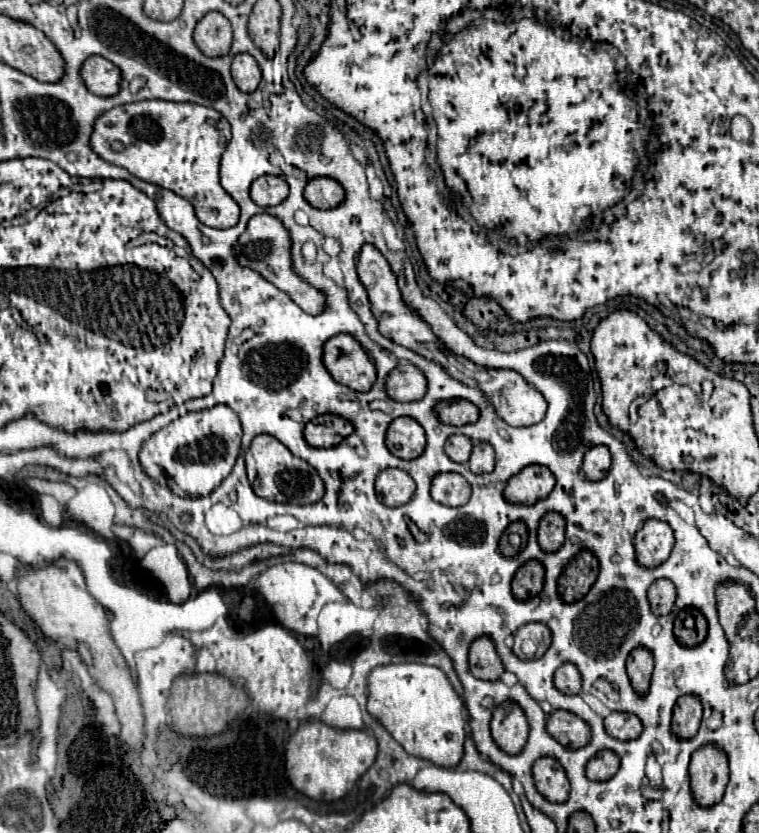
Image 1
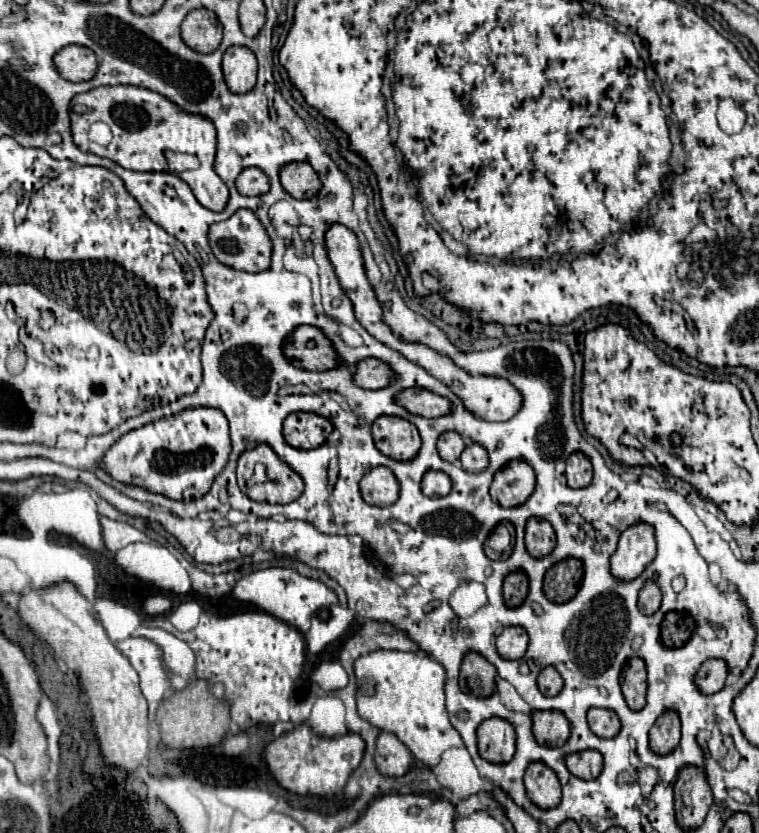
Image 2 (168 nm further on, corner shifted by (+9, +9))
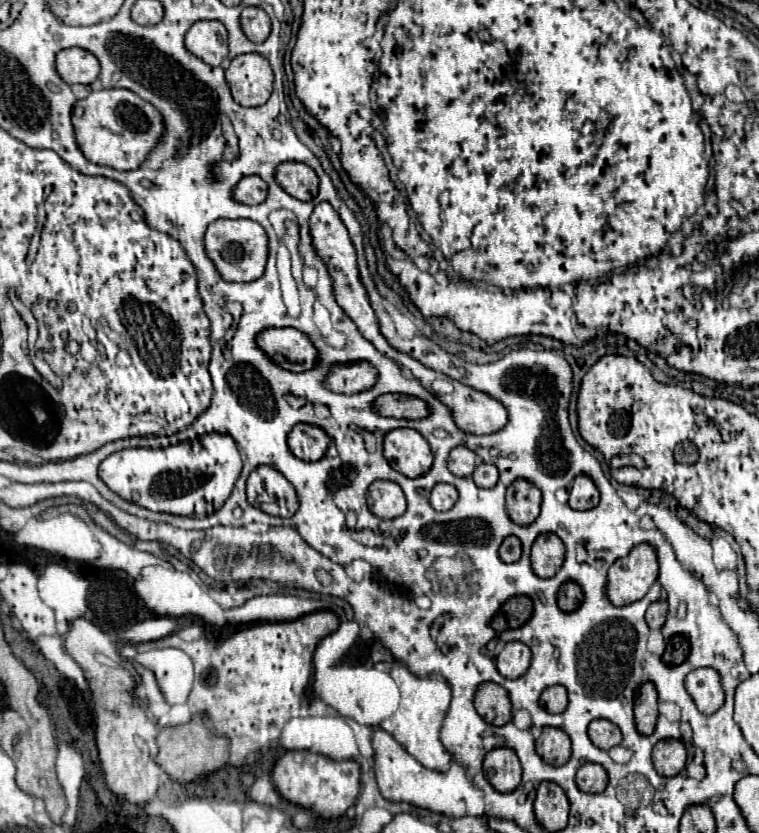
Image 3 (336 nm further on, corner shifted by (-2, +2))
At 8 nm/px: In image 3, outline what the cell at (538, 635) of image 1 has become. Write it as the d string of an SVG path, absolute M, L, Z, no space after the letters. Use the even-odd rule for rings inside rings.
M508 642L504 650L496 656L496 668L506 678L522 676L532 660L532 652L522 642Z

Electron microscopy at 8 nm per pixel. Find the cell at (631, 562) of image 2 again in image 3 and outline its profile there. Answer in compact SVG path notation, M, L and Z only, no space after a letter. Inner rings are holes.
M638 544L608 570L608 598L616 606L640 600L658 578L658 554L652 544Z

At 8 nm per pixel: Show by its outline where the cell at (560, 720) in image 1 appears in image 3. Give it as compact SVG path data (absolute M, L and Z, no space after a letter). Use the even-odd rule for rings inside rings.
M546 726L536 740L538 754L554 766L562 766L570 758L570 738L562 728Z

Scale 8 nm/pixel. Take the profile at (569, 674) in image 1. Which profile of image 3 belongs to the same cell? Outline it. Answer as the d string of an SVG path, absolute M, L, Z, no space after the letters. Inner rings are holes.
M556 684L556 686L550 686L542 692L542 698L540 698L542 706L548 710L548 712L562 712L566 706L568 706L568 692L564 686Z

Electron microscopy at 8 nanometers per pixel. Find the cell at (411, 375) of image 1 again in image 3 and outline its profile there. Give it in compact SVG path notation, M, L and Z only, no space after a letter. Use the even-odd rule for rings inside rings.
M370 362L336 364L328 374L328 388L342 394L358 394L370 390L378 380L378 372Z

